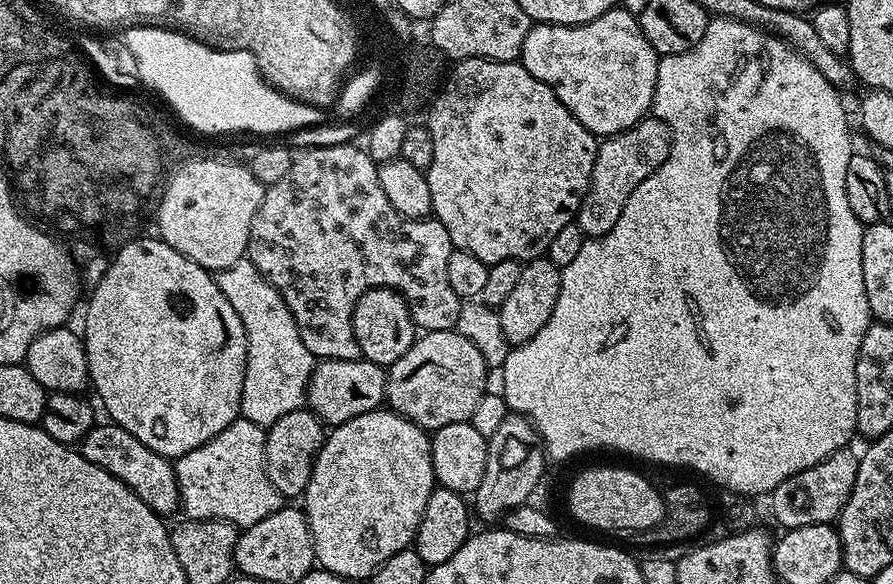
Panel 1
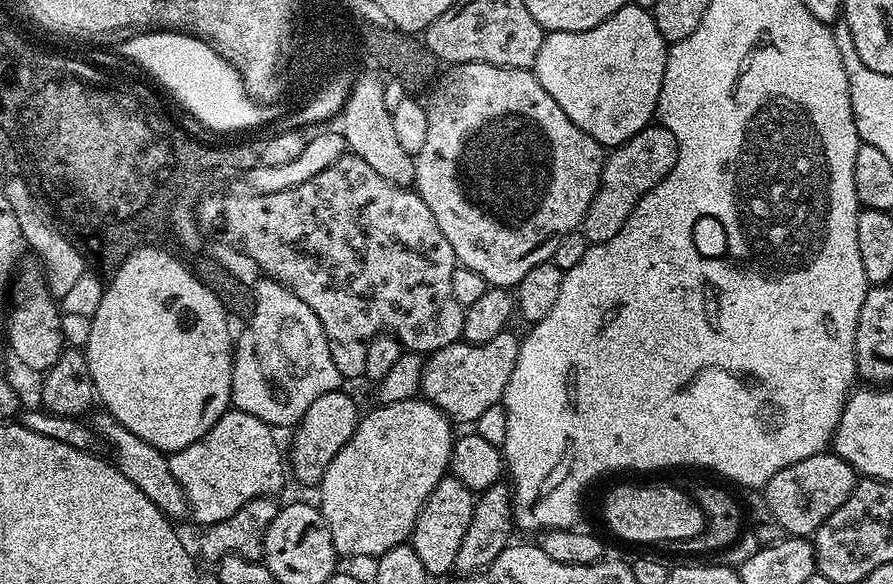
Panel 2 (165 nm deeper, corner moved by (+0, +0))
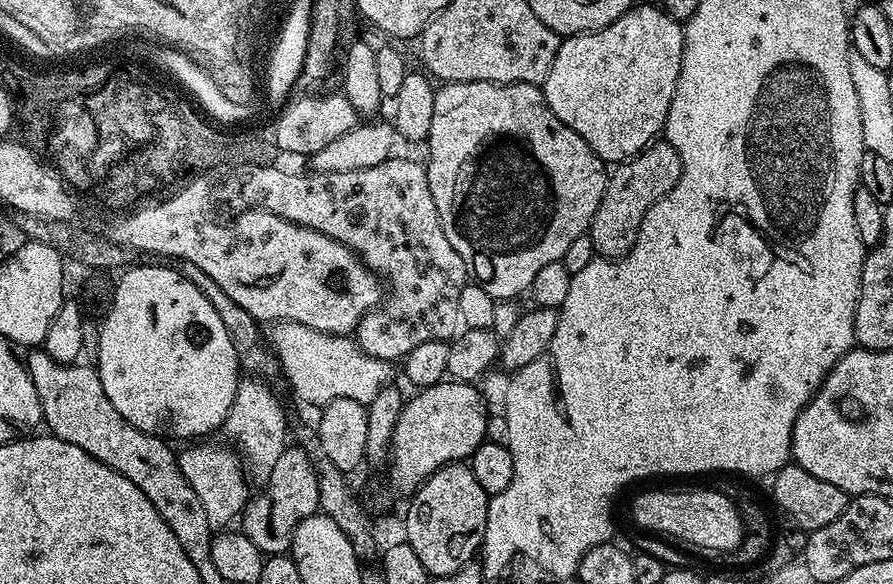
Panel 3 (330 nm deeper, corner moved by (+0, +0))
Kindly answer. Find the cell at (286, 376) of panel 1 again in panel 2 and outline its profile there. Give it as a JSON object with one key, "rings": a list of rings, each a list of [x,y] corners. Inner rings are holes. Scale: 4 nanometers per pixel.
{"rings":[[[260,278],[254,287],[257,300],[254,316],[241,327],[244,329],[234,340],[231,407],[237,412],[254,414],[254,418],[266,422],[273,430],[292,430],[306,410],[310,410],[310,402],[341,387],[342,377],[338,366],[334,366],[334,354],[330,354],[330,342],[322,330],[322,322],[318,322],[318,314],[276,280]]]}

